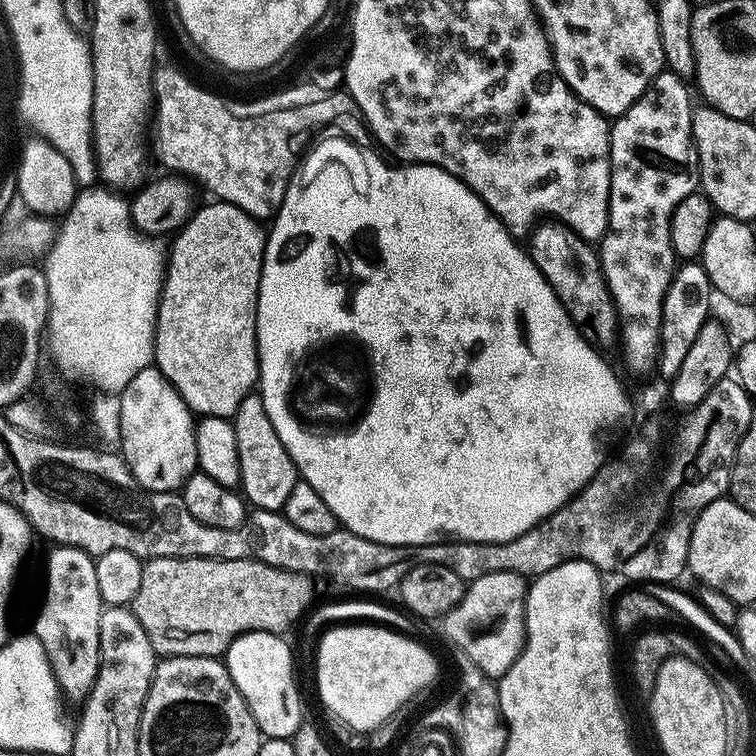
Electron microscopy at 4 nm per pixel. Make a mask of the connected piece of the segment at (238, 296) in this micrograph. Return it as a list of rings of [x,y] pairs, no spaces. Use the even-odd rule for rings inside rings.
[[[208,202],[205,206],[197,207],[184,227],[179,229],[171,237],[170,247],[167,249],[168,262],[164,269],[164,285],[160,291],[160,305],[156,311],[156,354],[154,357],[155,367],[166,377],[178,390],[178,394],[186,402],[186,406],[197,417],[201,416],[227,416],[235,417],[238,406],[247,396],[253,395],[257,387],[260,375],[258,374],[258,350],[256,349],[256,307],[258,306],[258,286],[262,278],[262,262],[266,250],[266,228],[255,216],[251,216],[246,210],[242,210],[233,204],[223,202]]]

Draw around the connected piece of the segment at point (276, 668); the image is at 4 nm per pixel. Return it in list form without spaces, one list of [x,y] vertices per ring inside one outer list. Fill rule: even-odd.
[[[244,632],[226,653],[230,678],[238,686],[250,714],[254,714],[254,722],[269,740],[289,739],[306,720],[292,669],[292,648],[284,639],[274,632]]]

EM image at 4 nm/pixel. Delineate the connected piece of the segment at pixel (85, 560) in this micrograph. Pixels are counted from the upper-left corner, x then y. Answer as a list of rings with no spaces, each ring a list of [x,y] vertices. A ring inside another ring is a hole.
[[[65,544],[49,549],[48,557],[44,560],[44,597],[40,600],[40,609],[36,612],[31,631],[46,650],[46,658],[54,670],[61,693],[69,701],[80,702],[90,694],[98,674],[98,626],[106,605],[102,594],[98,594],[96,561],[92,555]]]

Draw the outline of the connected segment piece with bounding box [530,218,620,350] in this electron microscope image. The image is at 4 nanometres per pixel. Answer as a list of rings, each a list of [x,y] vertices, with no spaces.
[[[551,218],[537,223],[530,233],[530,255],[540,273],[550,282],[554,294],[564,303],[565,310],[578,330],[601,350],[615,345],[620,330],[620,315],[608,289],[597,249],[572,228]]]

